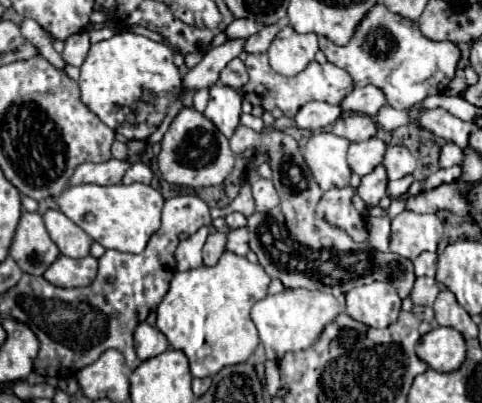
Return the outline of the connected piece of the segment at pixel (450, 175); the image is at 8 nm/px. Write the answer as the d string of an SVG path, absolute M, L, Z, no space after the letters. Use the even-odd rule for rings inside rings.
M455 165L448 169L440 169L436 175L429 177L425 182L425 190L429 191L443 183L451 183L461 175L461 166Z

